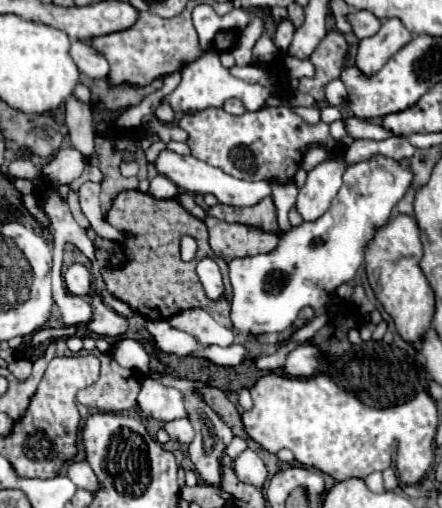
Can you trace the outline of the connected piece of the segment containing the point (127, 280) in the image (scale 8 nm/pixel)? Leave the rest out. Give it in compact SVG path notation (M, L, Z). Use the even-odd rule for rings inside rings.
M123 191L113 201L113 207L107 215L107 223L125 233L123 247L127 253L127 263L121 269L107 269L107 253L97 249L101 273L111 295L129 303L145 319L169 319L171 315L193 307L207 309L207 295L195 273L195 267L199 259L213 259L215 255L207 243L207 227L201 219L193 217L191 213L185 213L177 199L159 201L141 191ZM185 233L193 235L199 243L197 259L189 263L181 261L179 257L179 239Z

